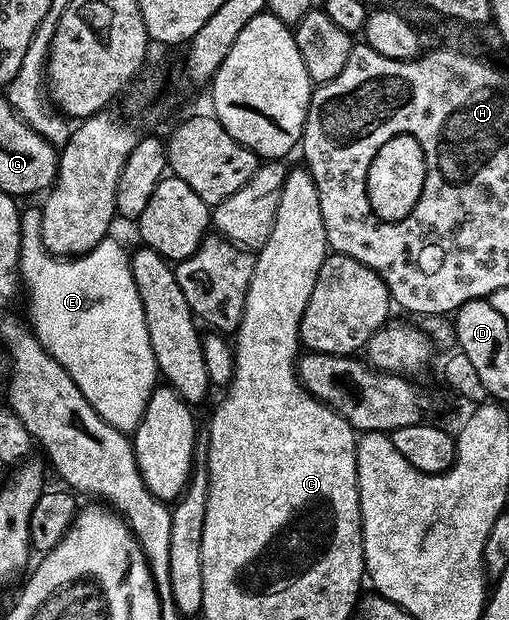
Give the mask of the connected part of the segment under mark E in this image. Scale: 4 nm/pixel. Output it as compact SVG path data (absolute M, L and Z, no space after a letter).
M36 205L24 207L23 233L19 244L20 277L23 290L29 293L29 318L31 329L43 348L70 374L91 408L107 424L117 430L136 430L145 415L147 400L159 382L157 357L151 352L151 340L147 336L147 324L143 316L143 304L135 288L135 280L129 267L130 255L113 239L105 237L93 250L80 256L50 254L41 239L41 212Z

